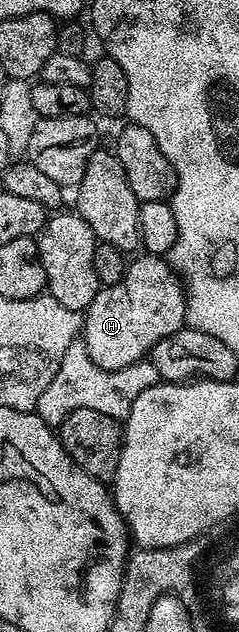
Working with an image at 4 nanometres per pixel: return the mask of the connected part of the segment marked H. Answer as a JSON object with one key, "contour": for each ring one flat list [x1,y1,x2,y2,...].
{"contour":[[142,253,139,259,131,258,127,262,124,277,120,277,116,285,99,289,92,305,86,307,80,341,88,349,88,357,92,357,92,361,96,361,100,369,108,369,113,373,116,369,124,369,147,358,158,341,163,341,164,337,182,329,185,321,186,292,178,274,163,256]]}

